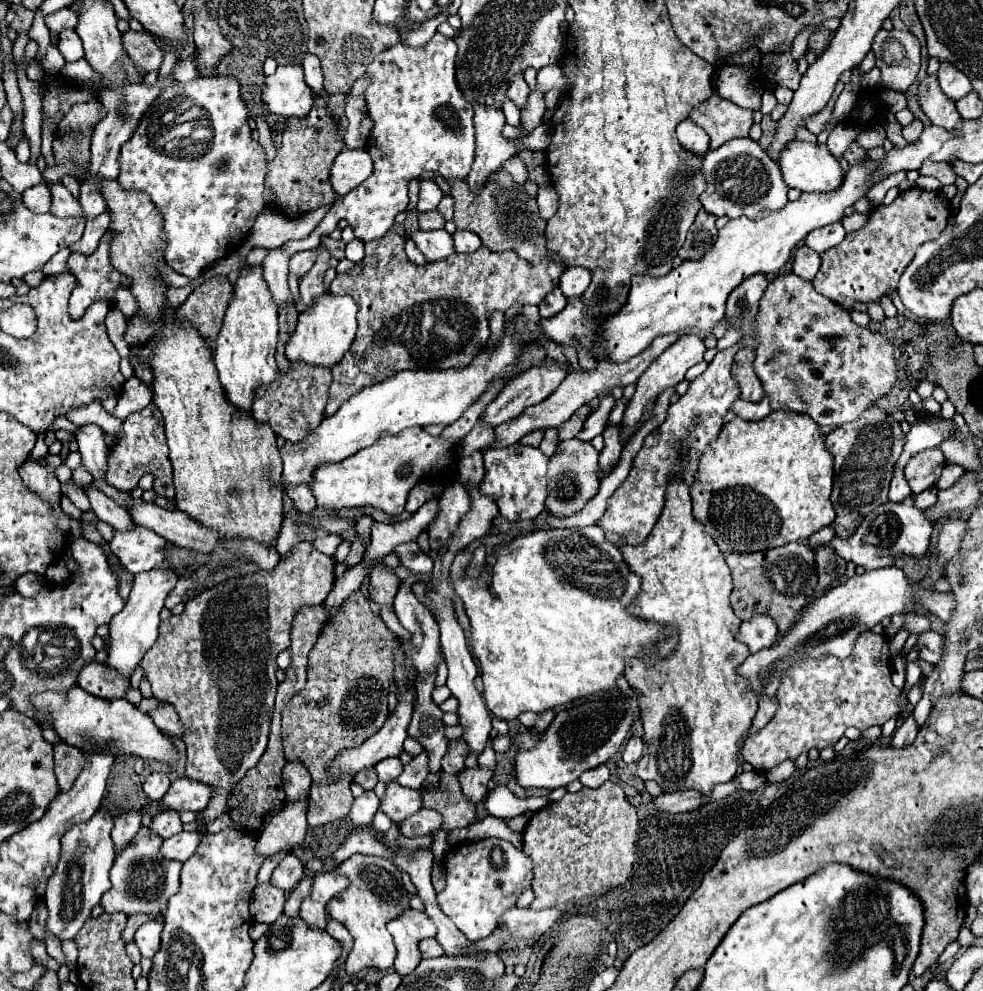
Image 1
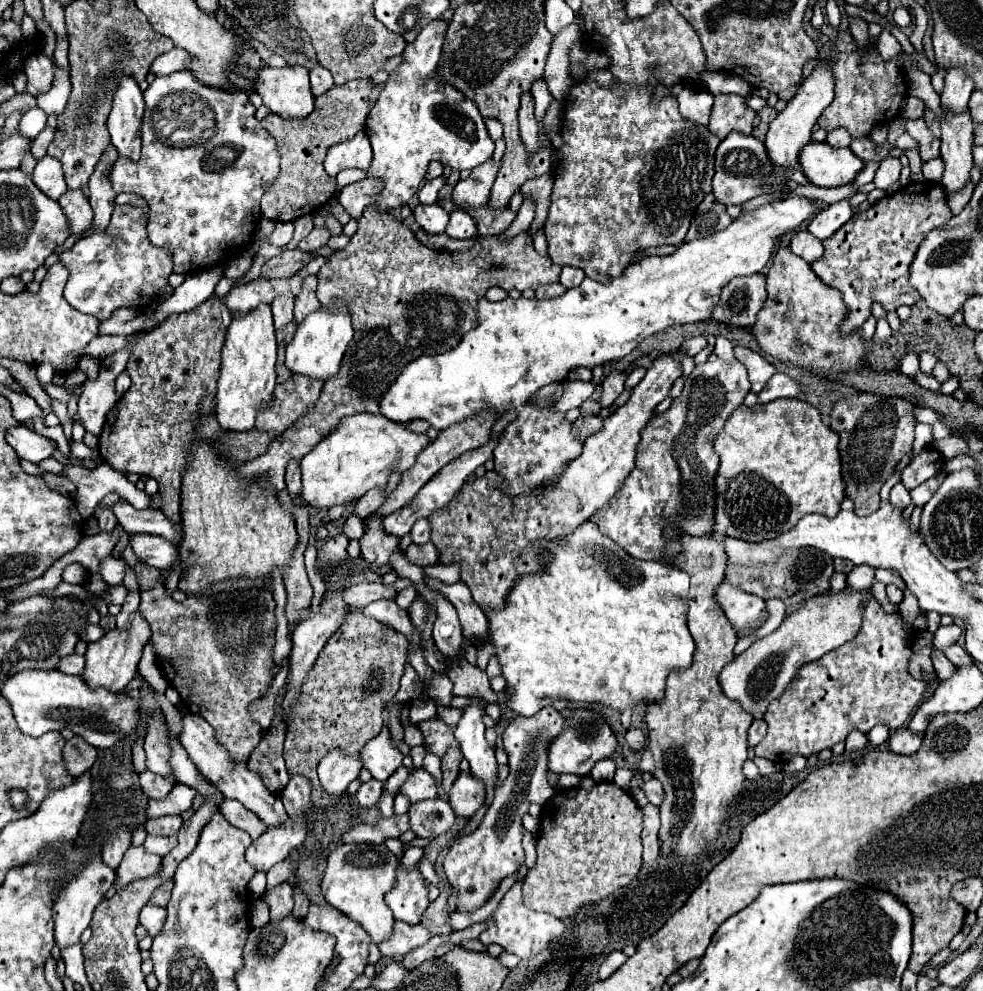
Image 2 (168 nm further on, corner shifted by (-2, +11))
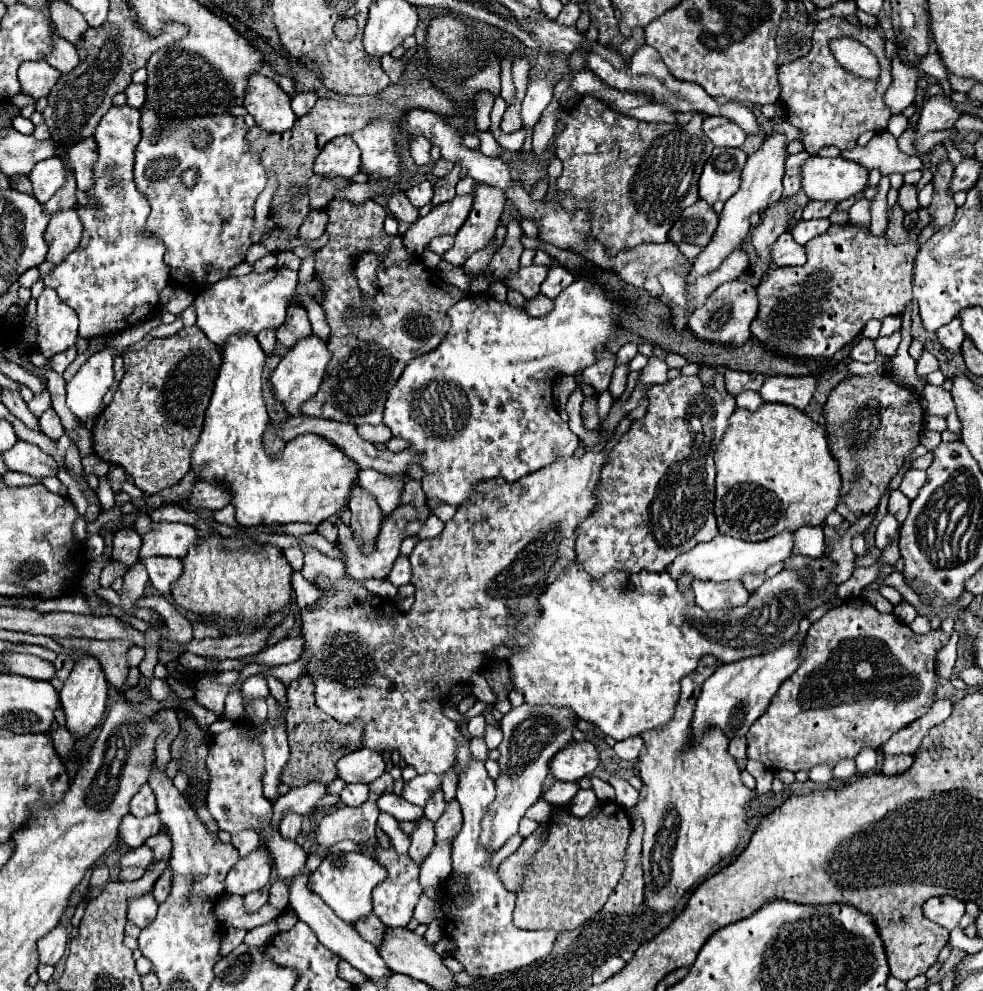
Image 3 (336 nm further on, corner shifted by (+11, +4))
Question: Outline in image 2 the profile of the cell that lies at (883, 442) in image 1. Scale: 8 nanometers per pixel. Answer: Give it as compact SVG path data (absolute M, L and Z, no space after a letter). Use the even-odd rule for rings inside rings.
M859 392L839 398L831 412L831 428L839 434L839 452L843 462L845 496L855 502L857 516L869 516L879 508L879 490L893 474L895 466L911 454L917 404L905 398Z

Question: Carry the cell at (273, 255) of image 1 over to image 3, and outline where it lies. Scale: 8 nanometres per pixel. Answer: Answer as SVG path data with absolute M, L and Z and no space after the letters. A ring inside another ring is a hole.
M264 329L264 331L260 331L260 335L256 339L258 339L260 347L264 349L264 353L270 353L276 345L276 329Z

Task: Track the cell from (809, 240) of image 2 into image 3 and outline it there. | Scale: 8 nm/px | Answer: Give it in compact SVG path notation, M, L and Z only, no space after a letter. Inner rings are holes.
M782 233L776 239L776 243L772 245L772 257L778 267L792 267L806 263L804 247L798 245L790 233Z

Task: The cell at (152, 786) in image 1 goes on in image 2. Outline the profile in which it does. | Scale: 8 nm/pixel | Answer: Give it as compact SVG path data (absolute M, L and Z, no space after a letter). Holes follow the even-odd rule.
M145 770L141 776L139 776L139 784L141 784L141 790L147 798L155 798L155 800L161 800L165 798L171 788L173 788L173 780L169 780L167 776L157 776L149 770Z

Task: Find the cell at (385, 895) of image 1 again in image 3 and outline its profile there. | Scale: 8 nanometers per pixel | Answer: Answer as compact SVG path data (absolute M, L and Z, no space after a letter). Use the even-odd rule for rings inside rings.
M330 853L320 867L310 875L308 889L322 897L322 901L346 923L356 923L372 913L372 889L386 879L386 871L374 859L360 853Z

